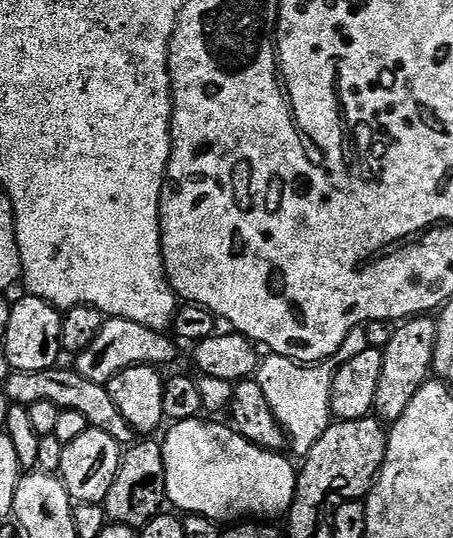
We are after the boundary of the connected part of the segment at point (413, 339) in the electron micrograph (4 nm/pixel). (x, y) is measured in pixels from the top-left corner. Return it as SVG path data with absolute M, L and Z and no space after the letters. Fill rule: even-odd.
M419 315L403 320L394 329L392 339L381 348L382 366L380 367L380 384L376 387L374 413L383 422L392 423L396 419L400 419L400 415L404 415L408 403L412 403L418 388L424 382L431 380L437 338L437 320L430 315Z

